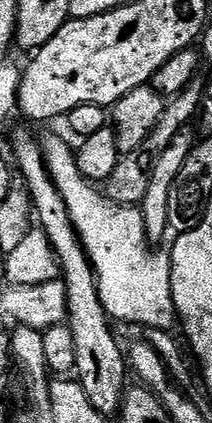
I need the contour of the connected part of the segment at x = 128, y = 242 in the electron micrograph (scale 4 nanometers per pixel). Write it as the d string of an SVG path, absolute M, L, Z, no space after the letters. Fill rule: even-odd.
M59 136L42 137L41 151L49 174L71 210L71 221L79 241L95 267L95 281L99 284L99 297L112 321L140 324L143 328L156 328L167 332L177 324L177 301L171 289L171 258L166 251L151 256L142 211L135 206L113 203L99 192L94 183L84 180L75 161L76 149Z

